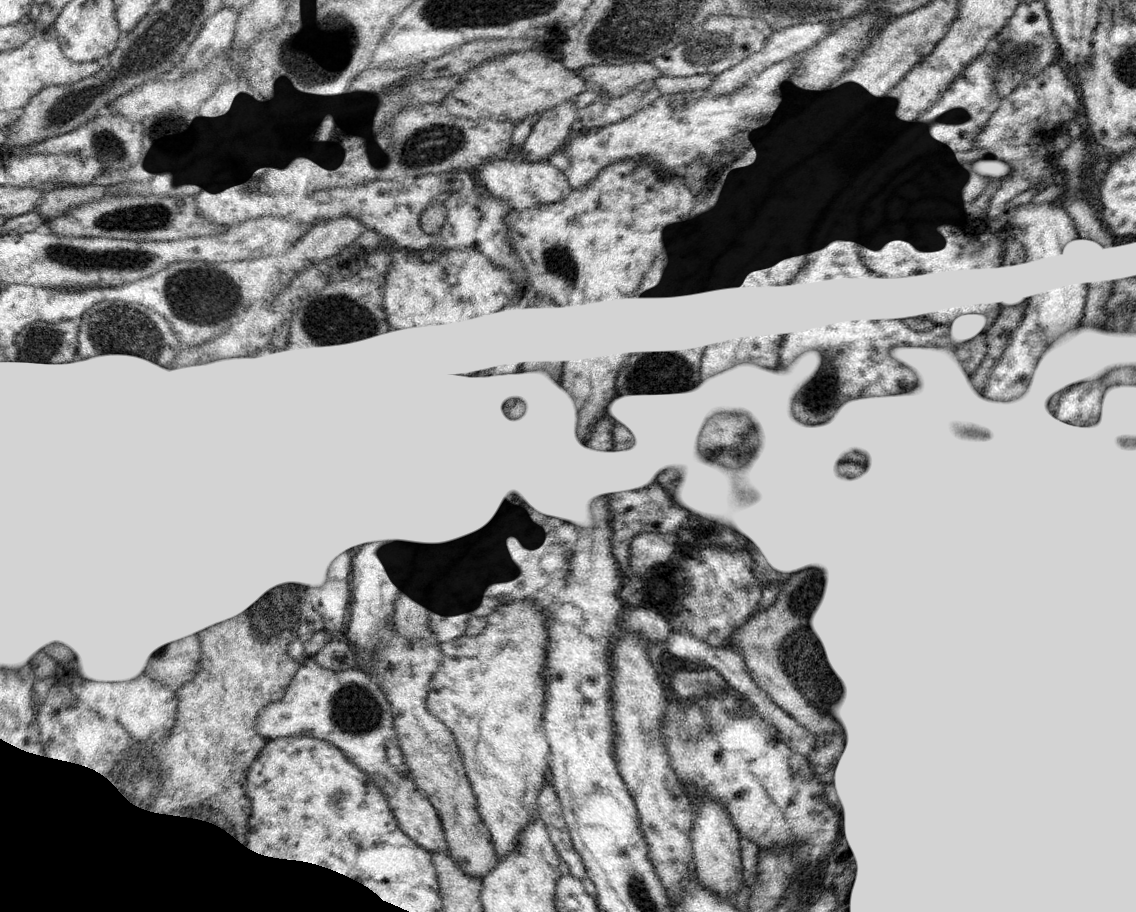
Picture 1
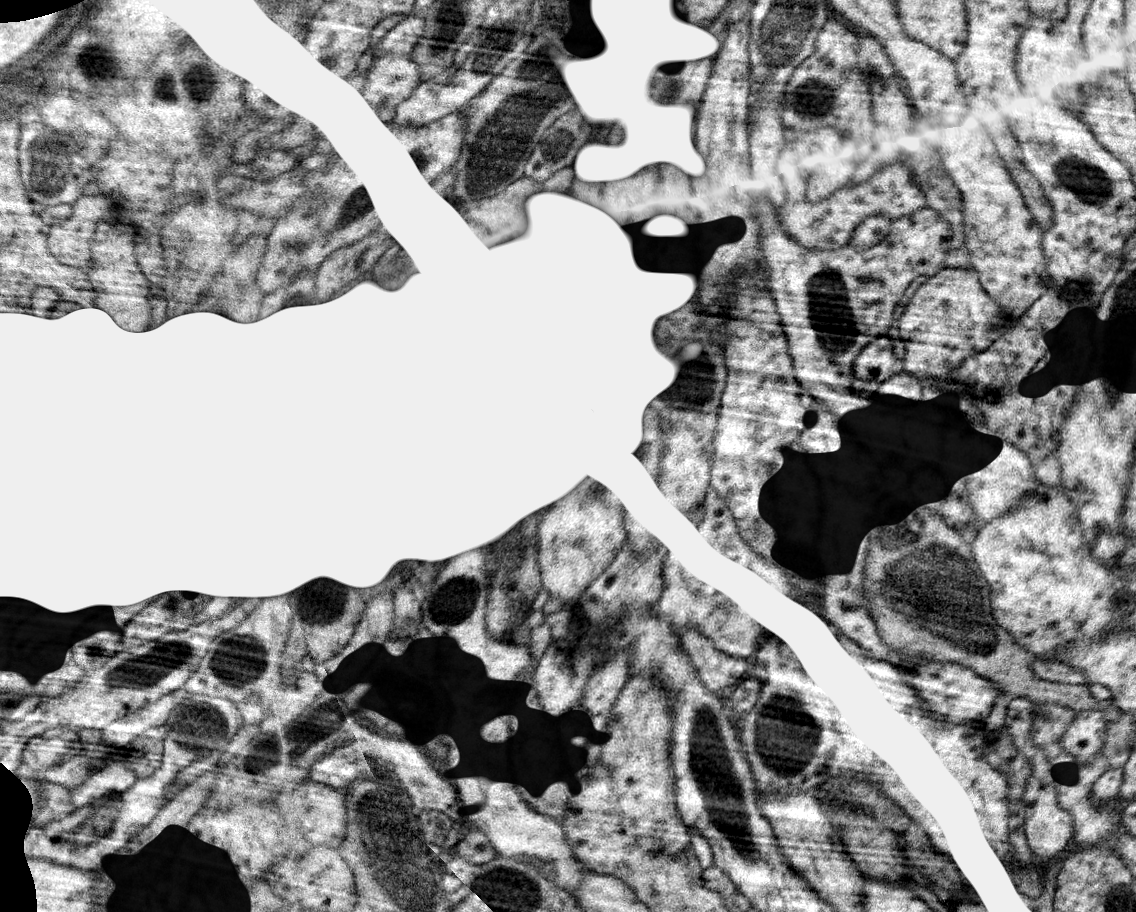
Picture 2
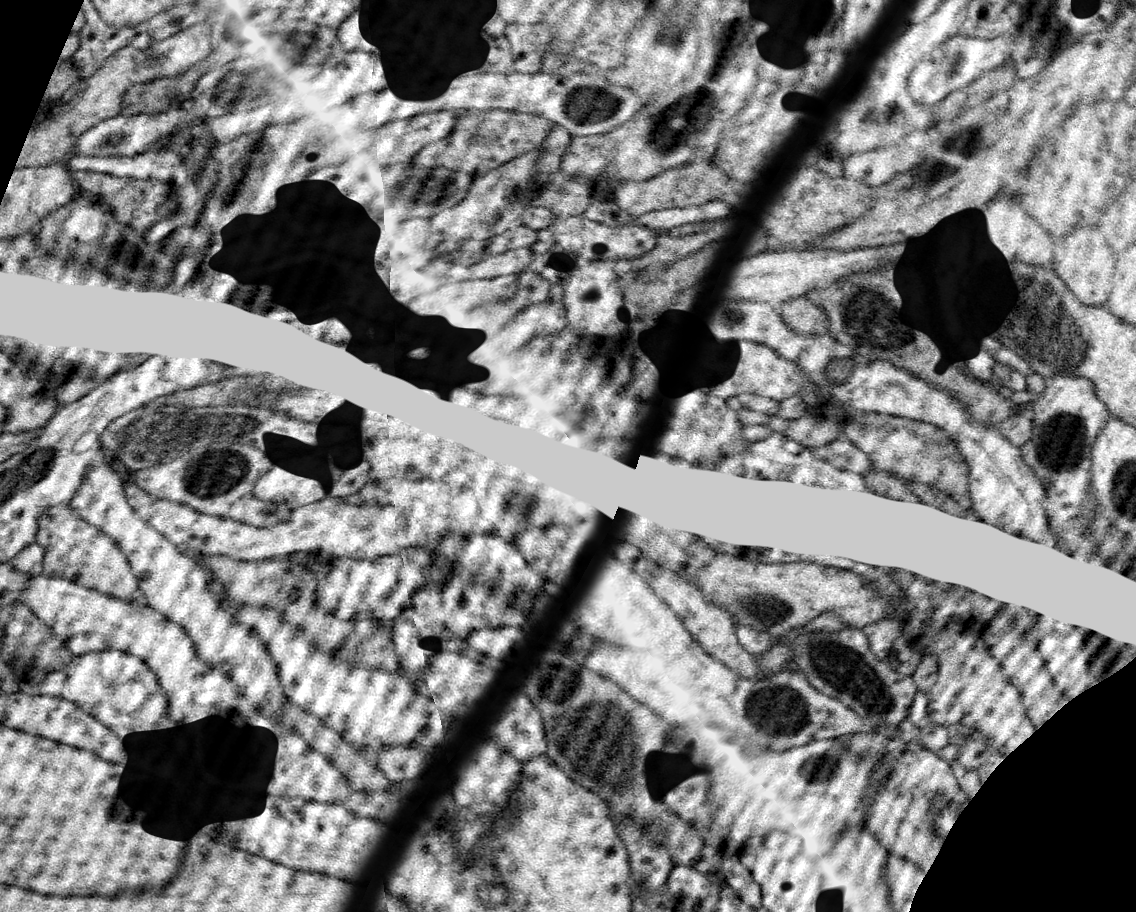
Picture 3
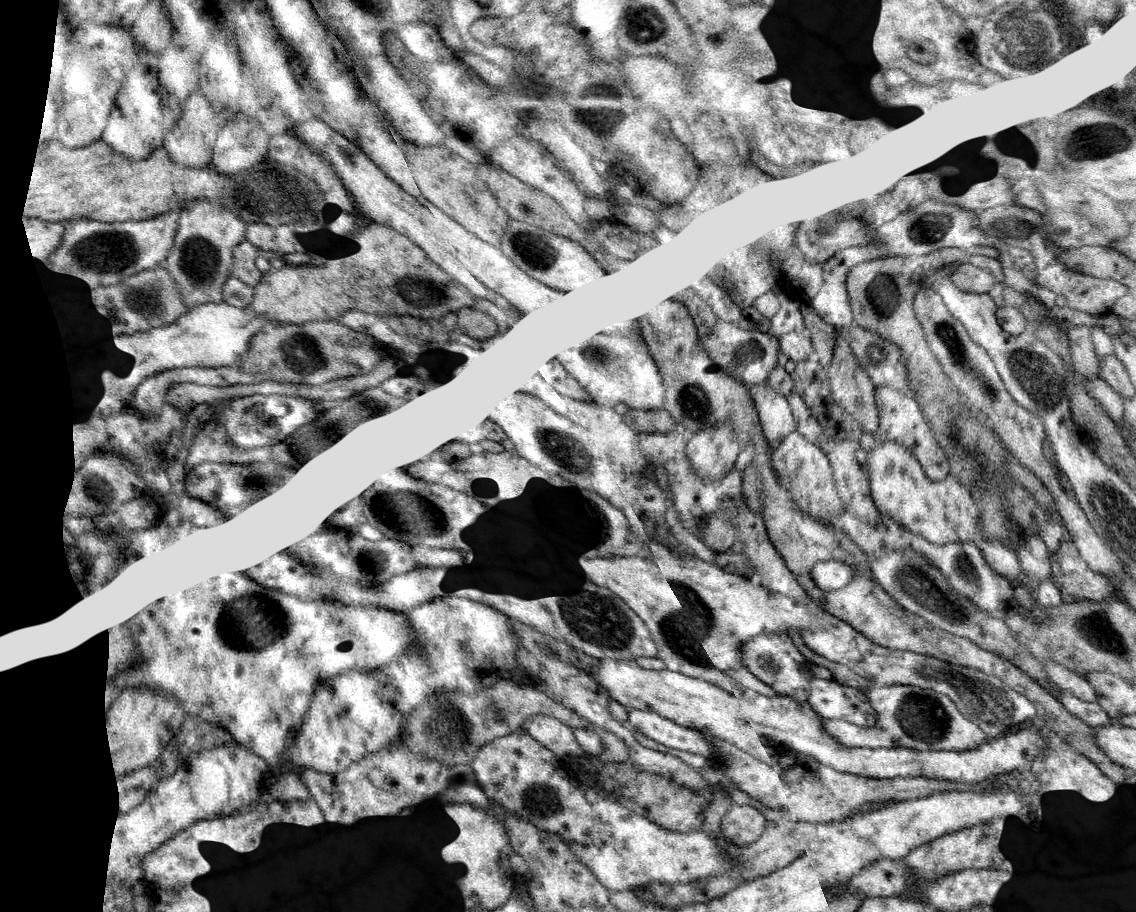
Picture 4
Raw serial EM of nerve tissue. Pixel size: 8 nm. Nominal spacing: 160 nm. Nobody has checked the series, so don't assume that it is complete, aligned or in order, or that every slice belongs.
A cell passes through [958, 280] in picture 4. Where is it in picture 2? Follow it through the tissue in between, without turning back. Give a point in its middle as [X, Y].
[395, 77]

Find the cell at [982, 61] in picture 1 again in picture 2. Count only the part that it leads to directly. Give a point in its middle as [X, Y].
[837, 298]

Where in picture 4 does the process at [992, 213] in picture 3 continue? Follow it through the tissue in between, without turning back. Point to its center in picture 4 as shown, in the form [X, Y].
[289, 151]

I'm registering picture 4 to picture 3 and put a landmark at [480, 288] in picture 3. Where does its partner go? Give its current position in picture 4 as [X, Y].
[812, 452]

